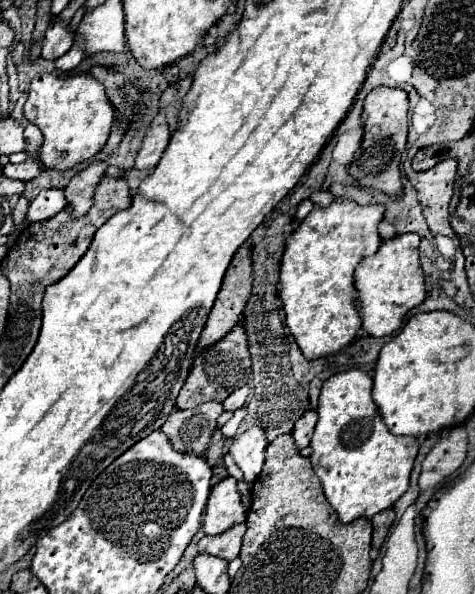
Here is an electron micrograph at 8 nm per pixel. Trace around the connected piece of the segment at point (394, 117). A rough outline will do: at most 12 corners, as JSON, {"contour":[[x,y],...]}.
{"contour":[[381,86],[363,110],[365,136],[349,174],[401,194],[407,92]]}

